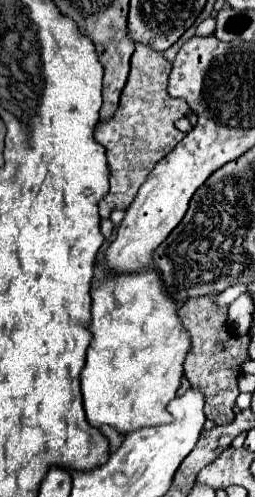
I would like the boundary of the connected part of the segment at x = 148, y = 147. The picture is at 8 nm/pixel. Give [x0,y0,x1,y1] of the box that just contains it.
[95,44,189,218]

